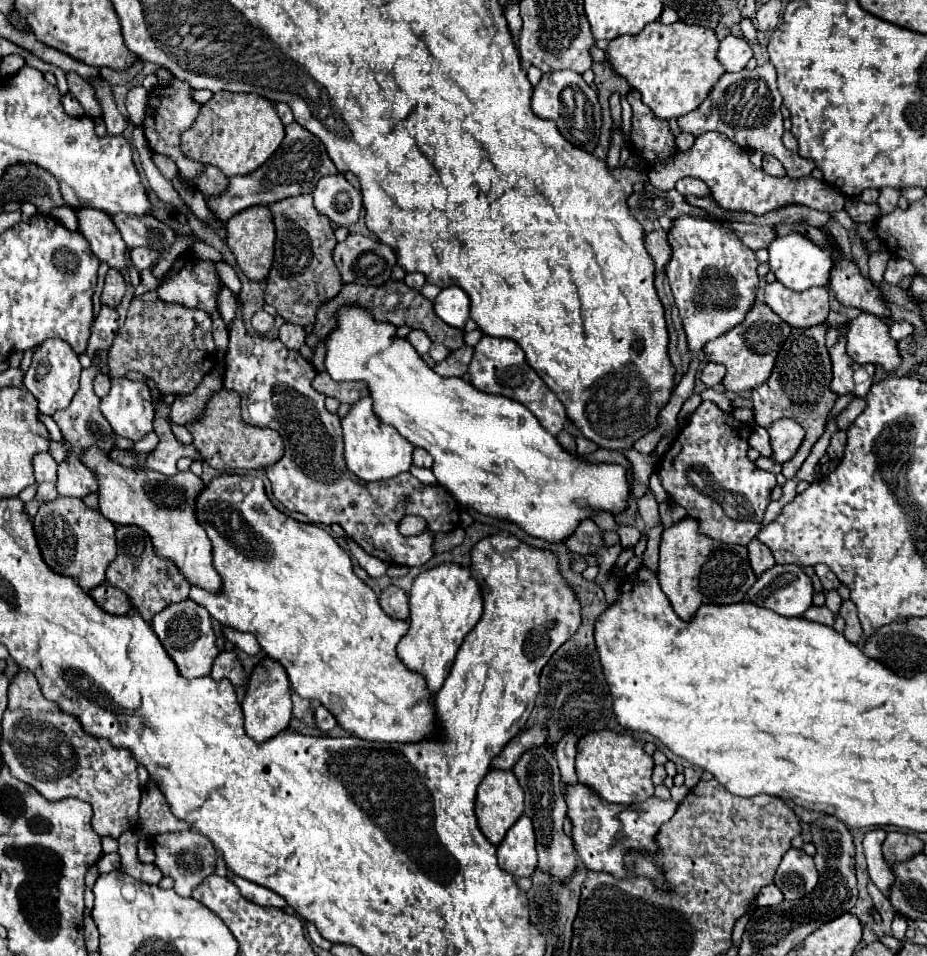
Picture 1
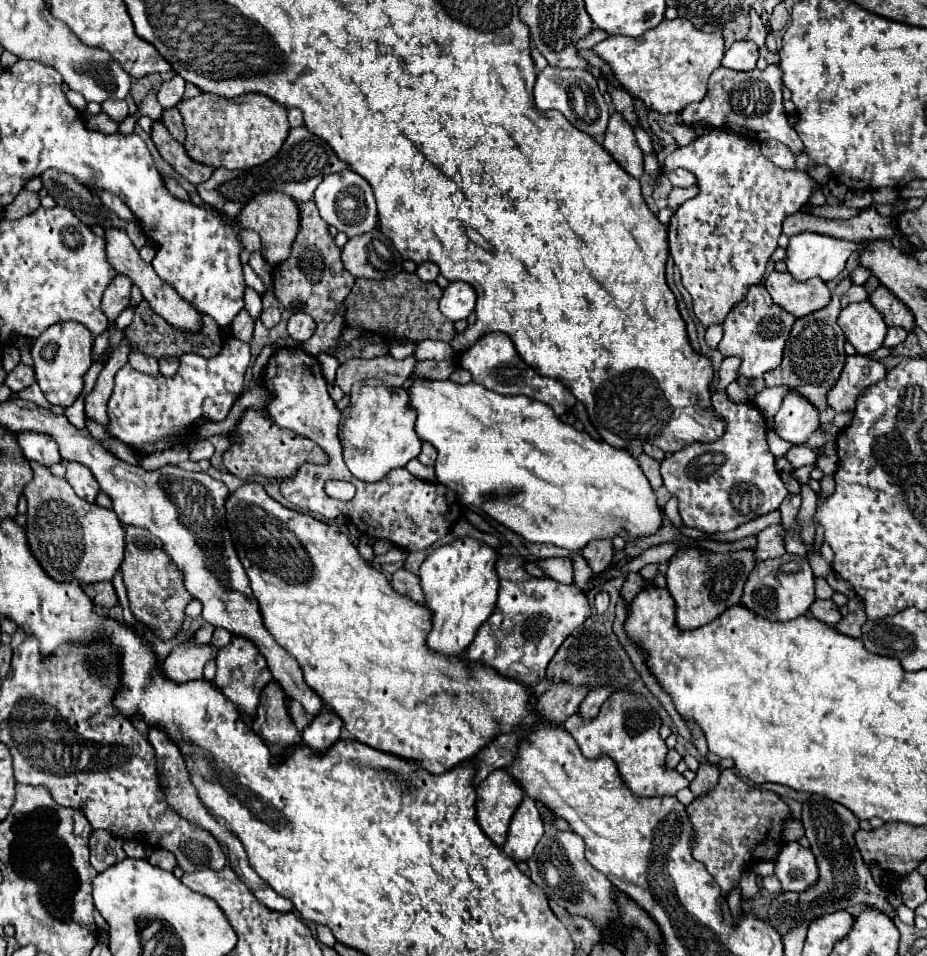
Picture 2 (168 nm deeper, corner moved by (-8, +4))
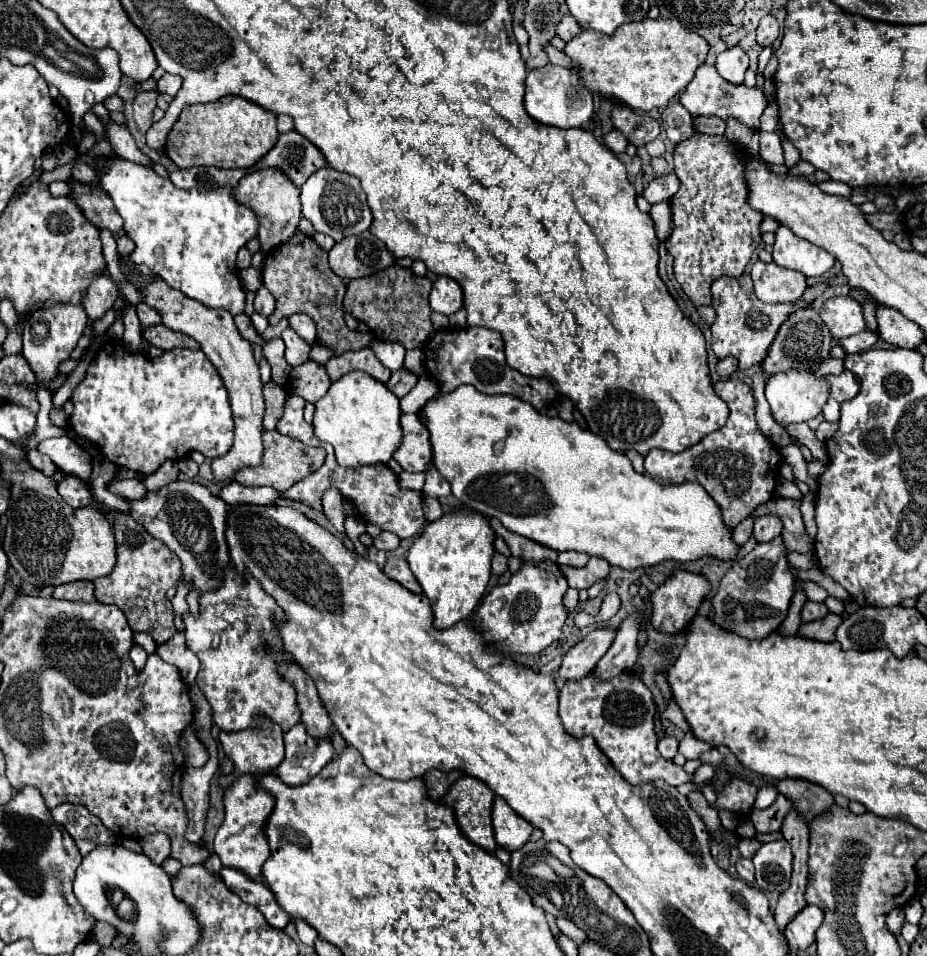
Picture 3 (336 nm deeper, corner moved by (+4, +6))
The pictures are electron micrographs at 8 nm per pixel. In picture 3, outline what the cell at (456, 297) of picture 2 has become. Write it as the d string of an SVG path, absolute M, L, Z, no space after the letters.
M439 277L433 283L431 295L429 295L429 305L435 313L451 315L463 307L463 291L457 281L449 277Z

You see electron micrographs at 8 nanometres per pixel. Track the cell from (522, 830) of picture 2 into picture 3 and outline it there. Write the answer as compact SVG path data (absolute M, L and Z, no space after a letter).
M495 797L493 803L493 829L497 845L509 853L521 849L533 833L533 827L521 815L511 811L503 797Z

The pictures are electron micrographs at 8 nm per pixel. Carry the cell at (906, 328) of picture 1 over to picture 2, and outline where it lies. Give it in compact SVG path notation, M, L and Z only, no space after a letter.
M889 327L889 329L887 329L887 335L885 335L885 341L883 341L883 347L895 347L895 345L899 345L905 337L907 337L907 331L901 331L901 329L897 329L897 327Z

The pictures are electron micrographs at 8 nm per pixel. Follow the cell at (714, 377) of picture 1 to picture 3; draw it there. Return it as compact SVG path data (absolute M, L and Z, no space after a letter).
M725 357L725 359L717 361L717 367L715 367L715 371L717 371L717 375L719 375L721 379L725 379L725 377L731 377L731 375L737 371L737 361L735 361L733 357Z

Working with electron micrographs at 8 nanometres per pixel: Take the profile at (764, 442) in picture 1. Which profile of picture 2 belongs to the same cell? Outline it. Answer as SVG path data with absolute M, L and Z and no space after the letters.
M799 445L799 447L793 447L789 449L787 453L787 459L791 461L793 467L803 467L803 465L815 465L817 461L817 453L805 445Z

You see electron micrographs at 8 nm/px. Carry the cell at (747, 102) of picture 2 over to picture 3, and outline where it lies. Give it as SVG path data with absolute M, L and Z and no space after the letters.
M701 65L693 77L693 81L685 87L685 91L681 93L681 105L691 113L691 115L705 115L705 117L719 117L723 121L727 121L729 117L737 119L739 123L751 127L751 129L759 129L761 123L761 113L767 107L767 99L763 95L763 91L755 85L755 87L747 87L747 85L733 85L727 83L713 65Z

